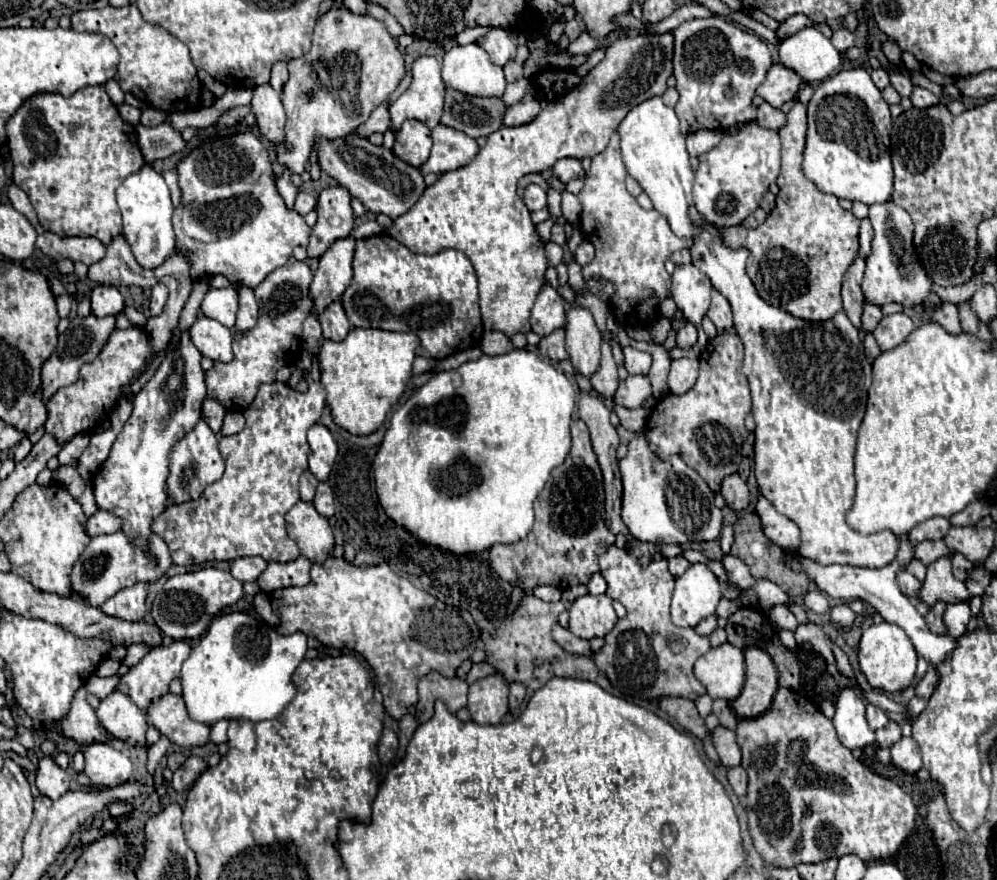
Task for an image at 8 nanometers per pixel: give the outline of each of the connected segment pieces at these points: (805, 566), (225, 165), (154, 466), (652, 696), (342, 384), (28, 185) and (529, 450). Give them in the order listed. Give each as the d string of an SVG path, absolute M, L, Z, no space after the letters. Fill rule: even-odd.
M903 534L900 537L900 547L895 562L891 566L885 566L885 568L879 568L879 570L855 568L855 566L841 566L841 564L823 566L823 564L811 560L811 558L805 558L797 550L785 550L785 564L787 564L787 568L809 576L809 580L813 580L819 586L819 590L827 592L831 598L841 598L843 602L847 602L851 598L859 598L859 600L867 602L871 608L875 608L885 618L885 622L897 624L897 626L901 626L905 630L905 634L913 642L917 654L921 654L931 666L939 666L939 664L945 664L947 660L951 660L951 652L959 646L959 638L933 634L927 628L925 618L917 612L917 608L909 602L909 598L897 588L895 572L903 565L908 564L913 557L913 546L909 541L908 534Z
M245 130L229 136L207 138L177 164L177 176L183 202L173 212L173 228L177 236L175 252L191 252L193 280L223 274L237 288L257 288L267 274L287 264L295 246L307 246L309 226L299 212L285 206L275 186L269 154L253 132Z
M183 330L175 346L165 354L153 378L135 394L135 410L93 480L97 508L121 516L123 532L133 536L133 540L143 548L151 534L151 520L165 510L169 500L165 492L167 454L171 446L201 418L201 404L207 396L201 358L201 352L191 344L189 330Z
M611 546L603 556L599 556L601 574L607 580L607 596L613 600L619 600L627 616L621 618L611 634L605 636L605 646L595 652L595 664L599 670L603 670L609 678L609 682L621 690L625 696L641 698L641 700L657 700L661 696L683 696L689 700L695 700L697 696L705 694L705 686L695 678L693 664L699 656L707 654L711 650L711 642L707 636L699 636L693 628L677 628L671 622L671 596L673 596L673 574L667 568L667 558L651 560L649 564L641 564L641 560L635 560L631 552L621 550L617 546Z
M353 328L341 342L323 340L317 360L321 384L327 390L327 406L335 424L357 436L375 432L383 424L391 406L405 392L417 348L419 338L415 334L375 328Z
M85 86L85 88L77 90L71 98L65 98L61 94L53 94L53 92L35 94L19 106L19 110L5 122L5 128L7 128L7 146L9 146L9 152L13 158L13 184L19 186L21 190L25 190L25 194L29 196L43 230L53 232L53 234L63 234L63 236L93 236L93 238L99 238L103 244L109 244L113 236L121 234L123 226L121 226L121 212L119 212L119 206L115 202L115 190L125 180L125 176L129 176L131 172L137 172L145 164L145 160L143 160L143 154L139 150L139 144L137 144L137 130L133 126L129 126L119 116L117 106L111 102L111 98L103 86Z
M511 350L507 354L501 356L481 356L479 360L473 362L465 362L459 366L459 370L451 370L451 372L439 372L435 374L425 386L421 386L415 394L409 396L409 400L399 406L393 416L391 416L391 424L385 432L385 438L379 446L377 458L373 460L373 476L375 476L375 490L379 496L379 504L385 510L385 514L395 520L399 526L407 528L413 536L417 536L419 540L439 546L443 550L455 552L455 554L471 554L471 552L483 552L487 548L491 548L493 544L513 544L523 540L531 526L533 526L533 502L539 496L539 492L543 490L551 470L559 464L563 464L565 456L569 454L571 448L571 434L569 434L569 426L571 426L571 414L575 408L575 390L571 386L571 382L567 380L567 376L559 370L555 370L549 362L545 362L543 358L539 358L537 354L529 352L529 350ZM425 408L425 412L433 412L427 416L427 428L431 430L421 430L419 432L419 412Z

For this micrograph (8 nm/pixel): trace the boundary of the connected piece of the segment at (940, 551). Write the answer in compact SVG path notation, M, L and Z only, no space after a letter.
M923 540L915 544L915 558L923 564L931 564L941 556L949 556L949 548L943 540Z

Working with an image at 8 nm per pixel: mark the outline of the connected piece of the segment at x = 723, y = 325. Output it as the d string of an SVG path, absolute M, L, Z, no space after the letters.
M713 290L711 294L711 308L707 312L707 318L717 326L717 332L729 332L733 328L733 316L731 316L731 308L729 308L729 302L727 298Z

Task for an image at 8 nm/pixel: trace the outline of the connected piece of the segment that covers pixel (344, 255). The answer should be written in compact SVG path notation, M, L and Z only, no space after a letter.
M341 238L331 244L331 248L319 258L319 268L311 282L311 298L315 302L315 312L319 314L325 306L339 300L353 278L353 252L355 238Z

